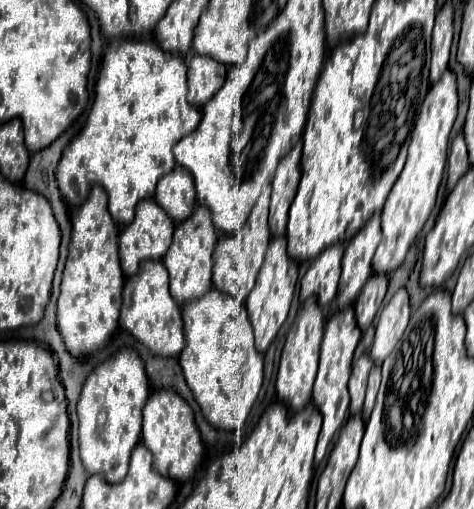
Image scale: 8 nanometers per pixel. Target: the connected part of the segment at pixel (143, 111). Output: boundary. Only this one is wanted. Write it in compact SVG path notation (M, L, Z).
M113 39L105 49L99 79L95 83L95 101L83 129L67 143L57 169L57 185L71 207L85 201L93 181L109 195L109 213L117 223L131 223L135 205L155 195L159 177L167 175L173 165L171 147L193 133L201 113L187 101L187 63L181 53L167 53L155 39Z

